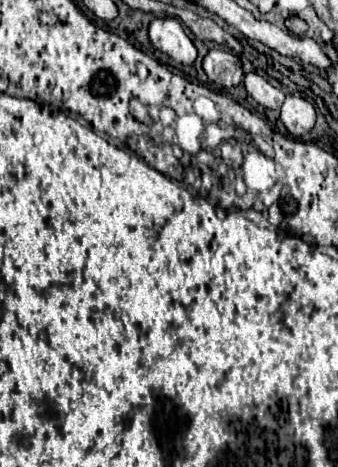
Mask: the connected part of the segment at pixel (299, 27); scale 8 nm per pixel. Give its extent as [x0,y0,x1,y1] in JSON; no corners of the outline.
[286,17,308,37]

